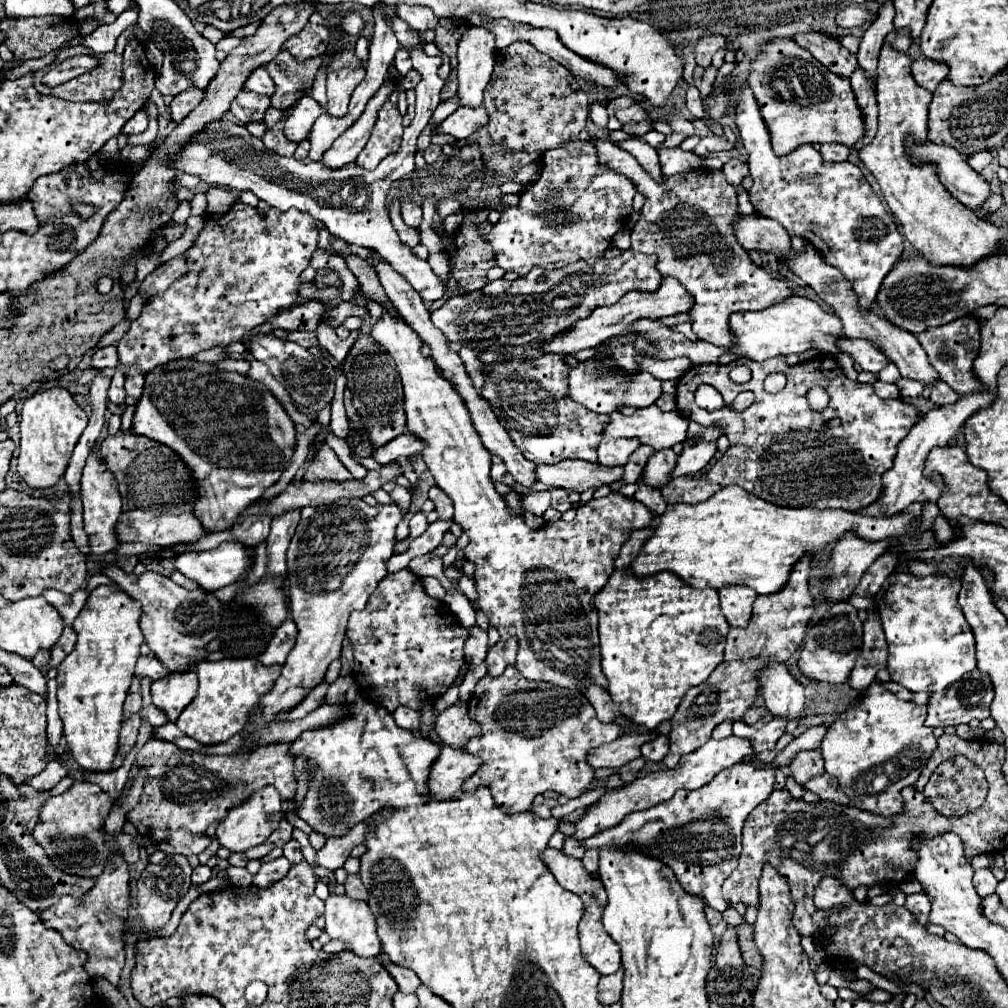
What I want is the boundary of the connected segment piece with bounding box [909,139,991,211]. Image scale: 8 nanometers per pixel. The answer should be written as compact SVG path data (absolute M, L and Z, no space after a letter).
M909 139L909 155L911 159L915 159L915 163L925 163L925 161L937 163L941 183L965 207L977 211L989 199L991 195L989 181L977 171L973 171L967 159L953 147L935 143L917 145L913 139Z

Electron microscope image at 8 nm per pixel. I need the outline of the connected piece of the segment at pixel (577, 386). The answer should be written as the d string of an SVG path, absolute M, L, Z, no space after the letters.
M587 359L579 361L575 367L569 365L569 397L575 403L585 405L595 413L615 413L623 407L649 407L661 395L661 381L645 371L627 373L625 369L613 365L613 359Z

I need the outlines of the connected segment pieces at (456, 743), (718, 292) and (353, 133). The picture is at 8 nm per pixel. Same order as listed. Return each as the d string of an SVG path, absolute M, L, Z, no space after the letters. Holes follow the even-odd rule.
M457 701L439 713L435 731L449 747L461 749L469 737L481 733L481 727L467 715L467 703Z
M597 139L597 151L601 163L627 175L637 185L637 191L645 195L641 217L631 231L631 249L655 253L659 259L657 271L663 277L675 277L689 291L695 299L689 317L699 339L729 347L733 343L727 327L729 313L759 311L791 295L791 289L757 267L733 237L729 217L737 211L737 195L735 187L725 181L723 171L693 169L677 177L665 177L665 185L657 185L631 153L615 147L611 141ZM691 211L699 211L697 225L693 225Z
M385 81L381 89L369 99L363 115L325 151L325 155L321 157L321 163L325 167L339 167L339 165L345 165L357 159L357 155L363 151L371 135L371 129L377 119L377 111L387 101L389 93L391 93L391 83Z

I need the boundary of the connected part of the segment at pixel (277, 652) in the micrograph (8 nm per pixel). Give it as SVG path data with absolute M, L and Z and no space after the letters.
M287 619L287 621L283 621L277 627L277 631L275 631L271 643L269 643L269 647L259 657L259 661L263 665L273 665L273 663L283 665L285 659L287 659L287 655L295 647L295 641L297 641L297 627L295 627L293 619Z

